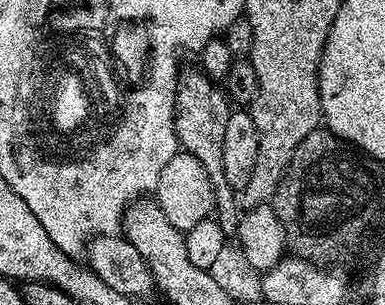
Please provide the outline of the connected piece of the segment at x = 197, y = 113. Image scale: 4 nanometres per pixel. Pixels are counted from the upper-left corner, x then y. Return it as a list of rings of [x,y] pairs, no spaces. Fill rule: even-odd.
[[[202,72],[196,74],[184,73],[179,79],[175,90],[175,135],[179,141],[182,153],[192,154],[205,168],[209,176],[209,184],[213,184],[215,196],[214,213],[221,228],[229,236],[239,233],[241,206],[237,201],[237,192],[225,180],[225,124],[233,109],[226,93],[212,79]],[[217,86],[217,87],[215,87]]]

